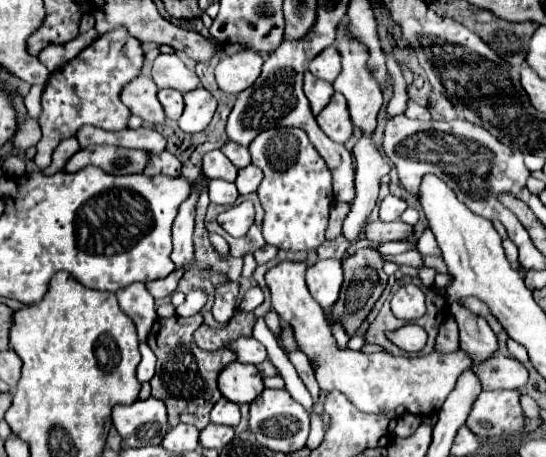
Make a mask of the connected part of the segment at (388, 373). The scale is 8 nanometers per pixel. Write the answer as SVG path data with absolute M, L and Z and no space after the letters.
M284 261L272 267L266 273L266 283L272 293L272 307L286 321L298 343L298 349L316 365L316 381L322 391L340 391L366 413L388 413L396 407L406 407L406 411L414 415L432 415L438 411L454 389L456 379L462 371L470 369L472 361L464 351L454 351L448 355L430 353L424 357L394 357L390 353L362 353L352 349L340 349L330 331L330 323L326 321L326 313L310 295L304 281L304 263Z

